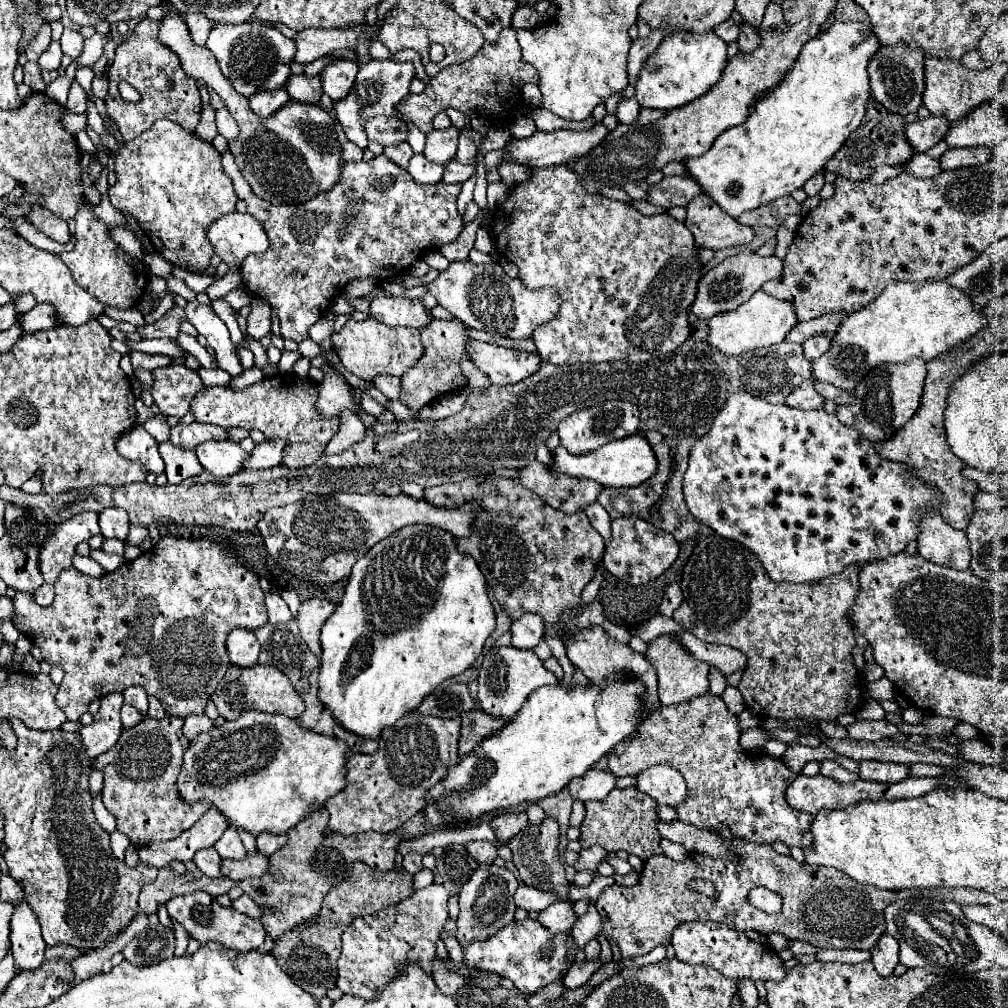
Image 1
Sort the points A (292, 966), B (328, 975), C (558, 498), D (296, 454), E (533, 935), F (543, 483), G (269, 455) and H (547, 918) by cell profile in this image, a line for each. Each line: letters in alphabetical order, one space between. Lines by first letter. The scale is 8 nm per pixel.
A B
C F
D
E
G
H

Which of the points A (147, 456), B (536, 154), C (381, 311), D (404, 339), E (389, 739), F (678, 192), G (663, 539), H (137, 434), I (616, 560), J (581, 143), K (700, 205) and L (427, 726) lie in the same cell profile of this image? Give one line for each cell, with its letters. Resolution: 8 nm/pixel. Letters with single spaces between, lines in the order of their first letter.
A H
B J
C
D
E L
F
G I
K

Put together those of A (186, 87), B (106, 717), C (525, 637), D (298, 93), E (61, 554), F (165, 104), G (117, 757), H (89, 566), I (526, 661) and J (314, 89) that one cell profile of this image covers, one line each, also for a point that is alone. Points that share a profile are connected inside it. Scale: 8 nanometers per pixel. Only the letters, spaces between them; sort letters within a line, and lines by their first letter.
A F
B
C
D J
E
G
H
I

